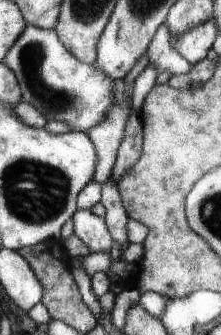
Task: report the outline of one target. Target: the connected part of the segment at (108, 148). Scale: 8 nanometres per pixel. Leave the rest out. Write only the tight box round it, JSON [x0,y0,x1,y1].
[86,79,131,184]

